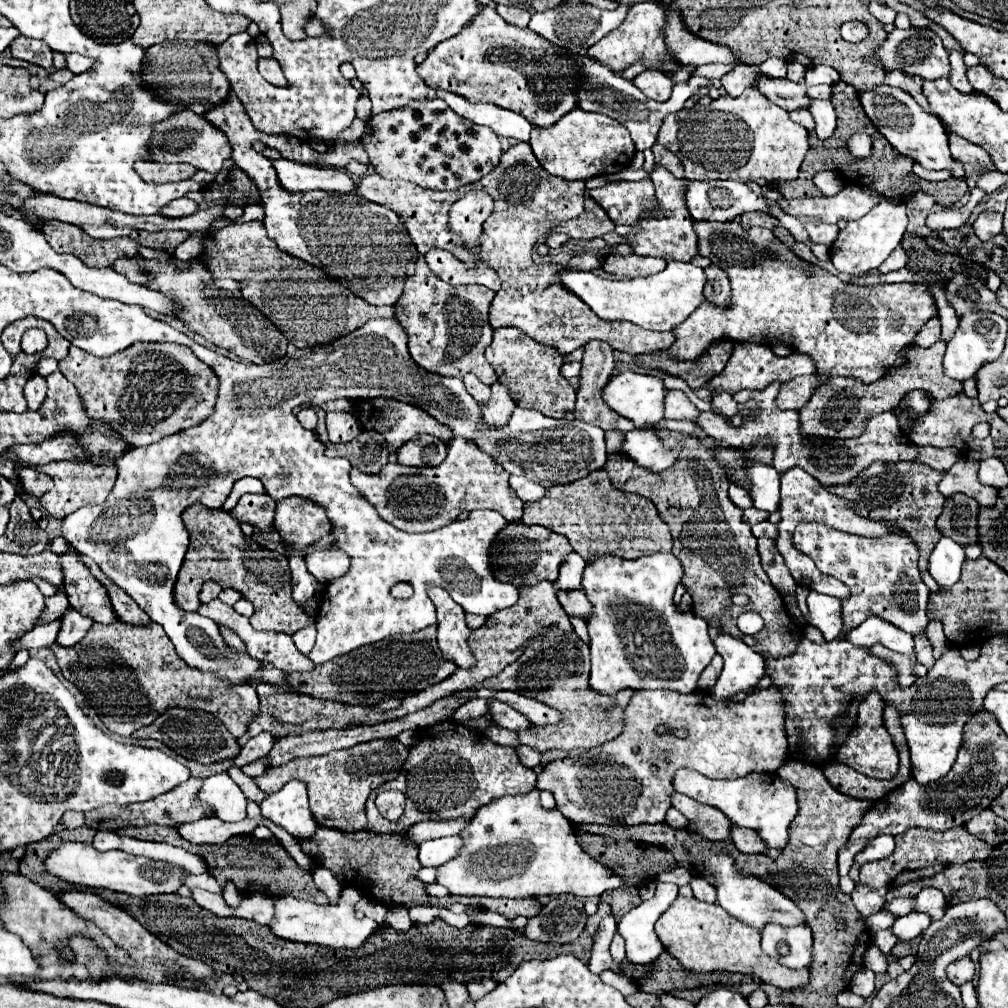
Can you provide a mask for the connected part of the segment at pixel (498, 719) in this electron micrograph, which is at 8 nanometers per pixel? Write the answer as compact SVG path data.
M490 698L490 700L488 700L488 716L490 716L490 720L492 720L494 724L498 724L498 726L502 726L502 728L506 728L506 730L520 732L520 730L532 728L530 720L528 720L524 714L512 710L512 706L502 704L502 702L496 700L496 698Z

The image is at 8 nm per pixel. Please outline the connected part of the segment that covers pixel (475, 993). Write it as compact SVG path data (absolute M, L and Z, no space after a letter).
M486 978L486 980L470 982L470 984L468 984L470 998L472 998L472 1000L480 1000L480 998L484 998L488 992L492 992L494 986L496 986L496 982L494 982L494 980L488 980L488 978Z

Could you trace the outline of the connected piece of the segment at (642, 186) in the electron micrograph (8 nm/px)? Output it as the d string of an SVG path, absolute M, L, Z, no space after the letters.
M650 178L640 182L610 182L602 188L590 190L590 196L618 226L638 224L644 216L654 216L660 212Z

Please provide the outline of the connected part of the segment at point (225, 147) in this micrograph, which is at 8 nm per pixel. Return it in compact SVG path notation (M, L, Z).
M180 110L174 116L166 118L164 122L156 124L152 144L150 144L150 158L154 162L186 162L196 166L198 170L206 170L210 174L218 174L224 170L224 162L232 158L232 146L228 136L220 132L212 122L204 116L194 114L190 110Z

